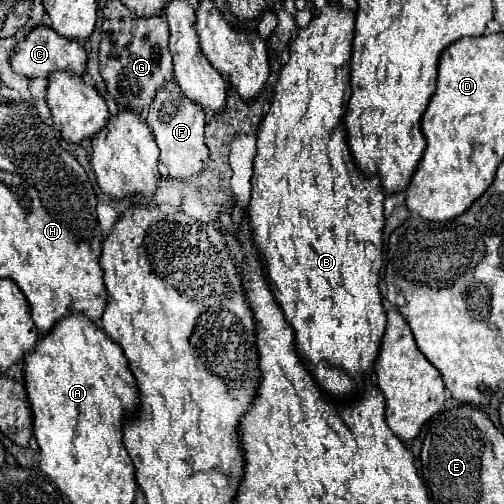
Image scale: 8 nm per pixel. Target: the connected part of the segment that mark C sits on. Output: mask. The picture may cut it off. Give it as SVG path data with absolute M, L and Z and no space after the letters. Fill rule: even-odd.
M38 26L40 30L30 32L18 46L16 52L12 54L10 62L12 62L12 70L16 74L22 74L26 78L48 78L54 70L70 70L76 76L84 76L86 68L88 68L88 56L84 52L84 48L70 38L64 38L60 34L56 34L52 28L48 26Z

